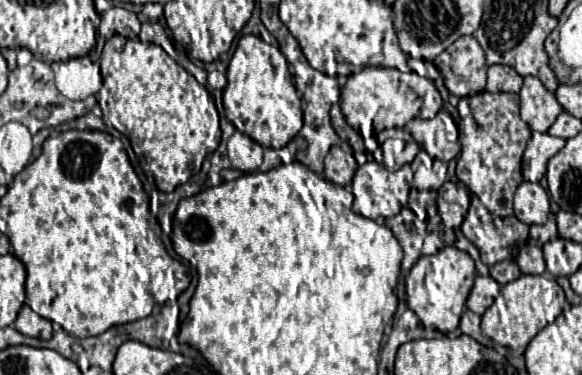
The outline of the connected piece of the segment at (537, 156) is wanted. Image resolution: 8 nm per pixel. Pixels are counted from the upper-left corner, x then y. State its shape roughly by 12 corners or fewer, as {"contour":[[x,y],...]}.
{"contour":[[532,133],[522,159],[526,181],[538,183],[546,165],[566,145]]}

